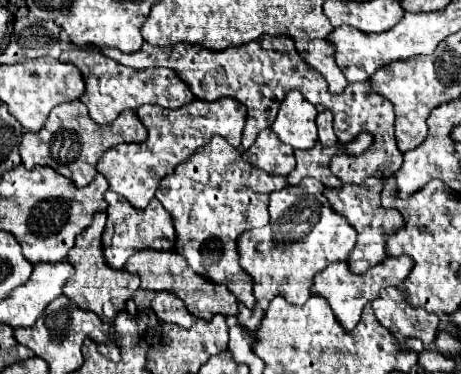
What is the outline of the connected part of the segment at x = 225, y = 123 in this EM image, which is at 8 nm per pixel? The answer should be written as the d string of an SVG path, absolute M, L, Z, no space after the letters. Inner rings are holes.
M223 97L213 103L197 99L191 105L177 109L165 109L161 105L141 105L137 109L137 115L147 127L147 141L141 145L117 145L109 149L97 163L97 171L105 175L109 189L125 197L135 209L145 209L145 205L149 205L149 201L155 197L157 179L173 173L179 163L185 163L189 157L193 157L201 145L209 143L211 137L223 135L233 147L239 147L241 133L247 121L245 105L241 105L233 97Z

